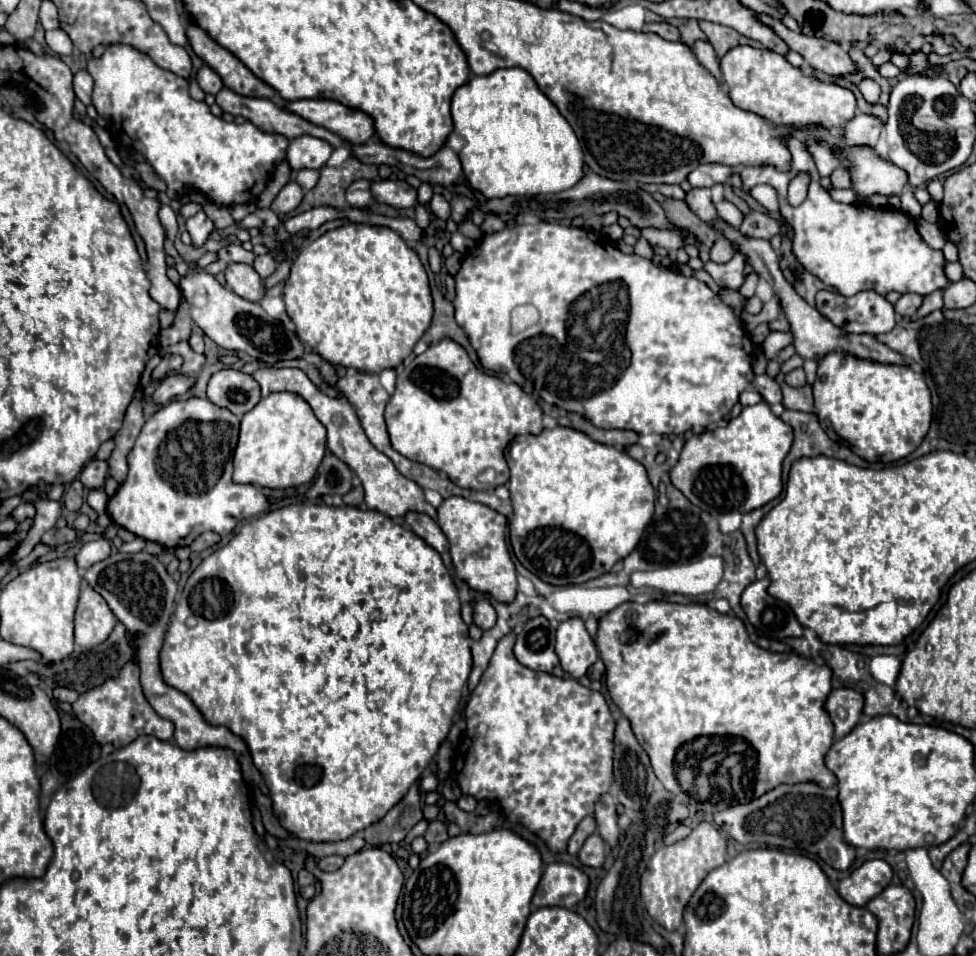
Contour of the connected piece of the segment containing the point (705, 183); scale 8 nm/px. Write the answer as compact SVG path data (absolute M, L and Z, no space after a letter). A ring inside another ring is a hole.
M718 163L698 165L688 175L688 181L692 187L712 187L716 183L726 183L730 179L730 173L732 173L732 167L726 167L726 165L718 165Z

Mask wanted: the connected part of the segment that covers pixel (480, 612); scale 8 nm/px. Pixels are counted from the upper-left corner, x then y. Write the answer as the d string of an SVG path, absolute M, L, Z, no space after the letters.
M486 599L474 603L474 609L472 609L472 611L474 611L474 623L476 623L482 631L492 629L492 627L496 625L496 611L494 611L494 607L492 607Z

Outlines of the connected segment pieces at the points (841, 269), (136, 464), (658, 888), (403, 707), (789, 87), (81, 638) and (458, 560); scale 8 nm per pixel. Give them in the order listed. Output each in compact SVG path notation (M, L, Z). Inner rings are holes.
M784 133L784 143L792 153L790 169L780 171L774 165L748 165L740 173L742 191L750 193L750 189L760 183L772 185L776 189L780 213L794 229L792 253L808 273L816 275L822 283L836 287L836 291L844 297L852 297L874 287L880 295L898 291L920 293L926 297L934 289L942 289L948 285L948 279L942 271L944 255L942 251L930 249L922 241L920 233L916 231L916 221L892 207L876 209L870 205L846 205L834 201L830 193L820 185L820 175L816 171L808 145L794 133ZM800 171L808 171L812 175L812 183L806 201L798 207L792 207L786 201L786 189L790 179L796 177L796 173Z
M190 397L186 401L170 401L162 405L142 427L134 449L128 457L128 477L108 503L108 515L114 523L128 529L136 537L156 541L164 547L188 547L204 531L228 535L246 519L270 509L268 497L254 485L234 485L232 481L232 435L236 443L240 419L228 409L212 405L208 399Z
M698 823L694 831L670 845L660 847L652 859L648 861L642 877L640 877L640 899L644 901L650 917L660 923L666 931L676 931L682 925L682 913L688 905L690 897L698 889L698 885L704 881L704 877L726 863L726 839L724 835L710 823Z
M286 505L282 509L274 509L266 515L260 515L248 523L242 525L242 529L230 539L230 543L218 551L214 551L210 557L206 557L194 571L192 575L188 577L186 585L184 585L184 591L182 591L182 597L176 605L176 611L174 611L174 619L168 627L168 633L166 633L166 639L164 639L164 645L162 645L162 651L160 651L160 671L162 671L162 679L182 691L184 695L188 695L194 705L198 707L198 711L202 713L202 717L206 719L206 723L210 725L224 725L228 727L234 735L242 737L244 743L248 745L250 753L252 753L252 759L254 759L254 765L256 769L262 773L268 789L270 789L270 797L272 797L272 805L274 805L274 815L278 817L280 825L290 831L292 835L296 835L298 839L304 839L304 841L342 841L342 839L348 839L352 837L354 833L366 829L368 825L380 821L410 789L410 785L414 785L418 781L418 777L422 775L422 771L428 767L428 763L432 761L432 757L436 755L438 747L440 747L440 741L446 739L450 727L452 727L452 717L456 713L456 707L458 707L458 701L460 701L460 695L462 695L462 687L464 683L468 681L468 675L470 675L470 669L472 669L472 655L470 655L470 637L468 637L468 627L466 623L462 621L460 617L460 599L458 599L458 591L452 583L452 577L448 573L448 569L444 567L442 563L442 557L430 547L426 545L424 541L420 541L420 537L416 537L412 531L404 529L402 525L396 525L392 519L388 519L386 515L382 513L376 513L376 511L362 511L358 507L328 507L328 505Z
M748 45L734 47L720 59L720 71L732 103L774 125L792 125L794 129L816 125L828 129L840 123L844 125L856 113L856 99L852 91L804 77L800 69L792 67L782 55L768 49L754 49Z
M82 585L76 607L74 641L82 649L92 649L108 639L116 625L116 617L106 601L88 585Z
M448 497L438 507L438 525L450 543L456 575L474 591L488 593L500 603L512 603L516 597L516 569L506 545L506 517L482 503Z

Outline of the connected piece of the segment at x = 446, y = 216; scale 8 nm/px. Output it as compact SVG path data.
M434 194L433 202L437 202L437 212L434 215L443 221L449 220L451 217L451 208L444 197L440 194Z

